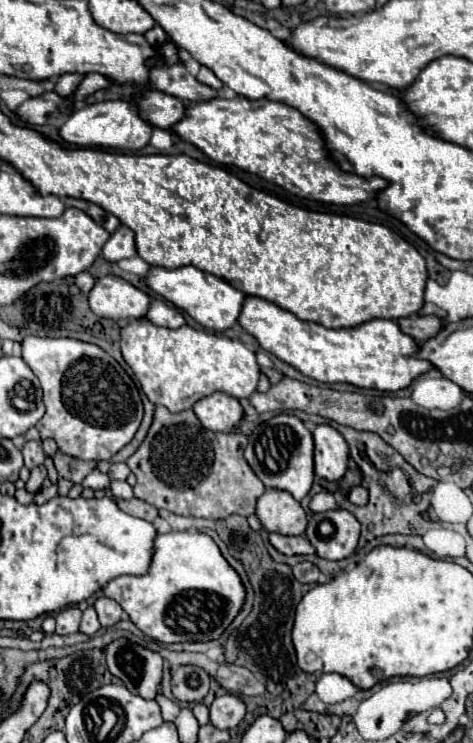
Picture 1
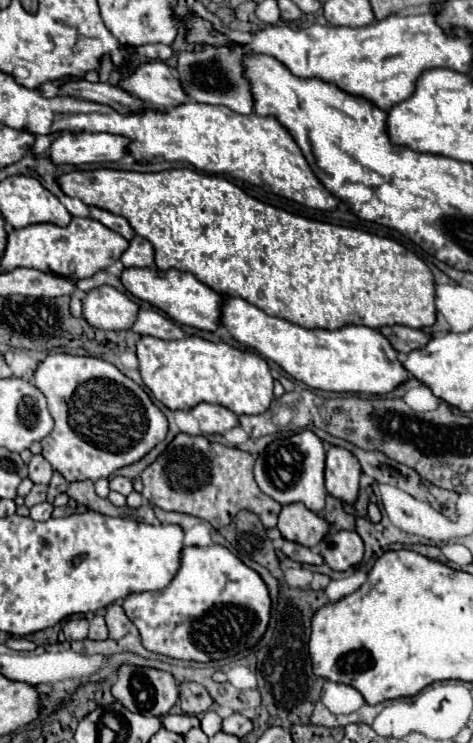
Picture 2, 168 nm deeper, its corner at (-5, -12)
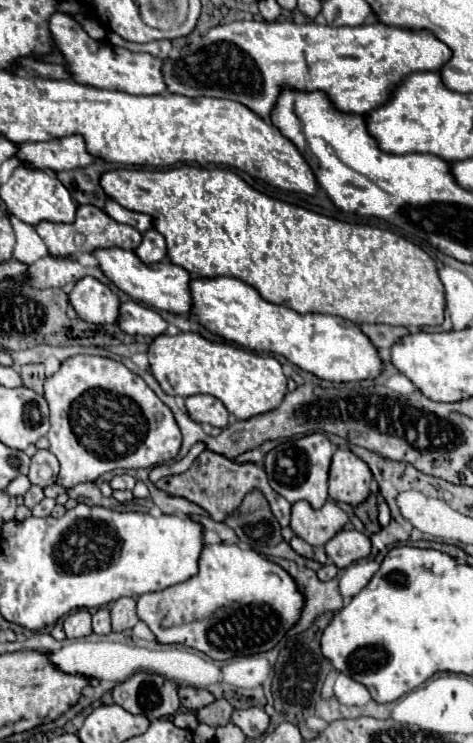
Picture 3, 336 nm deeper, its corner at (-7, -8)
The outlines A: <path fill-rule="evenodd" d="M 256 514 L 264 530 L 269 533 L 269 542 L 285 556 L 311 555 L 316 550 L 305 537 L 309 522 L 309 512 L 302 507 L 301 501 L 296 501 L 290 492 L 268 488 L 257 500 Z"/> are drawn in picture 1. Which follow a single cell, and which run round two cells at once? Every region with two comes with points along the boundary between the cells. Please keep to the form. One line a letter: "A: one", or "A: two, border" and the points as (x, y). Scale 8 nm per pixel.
A: two, border (269, 533), (276, 532), (304, 536)

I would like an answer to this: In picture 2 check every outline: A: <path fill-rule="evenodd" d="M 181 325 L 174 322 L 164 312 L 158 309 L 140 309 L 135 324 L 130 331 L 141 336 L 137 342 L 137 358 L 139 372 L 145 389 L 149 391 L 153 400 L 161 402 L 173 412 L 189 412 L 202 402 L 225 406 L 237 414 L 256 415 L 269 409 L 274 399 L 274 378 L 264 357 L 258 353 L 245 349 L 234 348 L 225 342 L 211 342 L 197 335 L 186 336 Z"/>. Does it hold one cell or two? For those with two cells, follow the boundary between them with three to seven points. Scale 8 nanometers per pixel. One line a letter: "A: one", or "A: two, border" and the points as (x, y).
A: two, border (185, 336), (178, 339), (161, 339), (146, 334), (141, 337)

